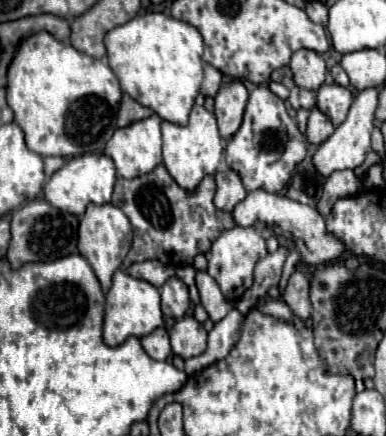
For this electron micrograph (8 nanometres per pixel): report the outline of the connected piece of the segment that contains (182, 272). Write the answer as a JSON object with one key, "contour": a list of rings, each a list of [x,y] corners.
{"contour":[[[182,265],[176,269],[176,276],[186,285],[195,284],[196,270],[191,265]]]}

